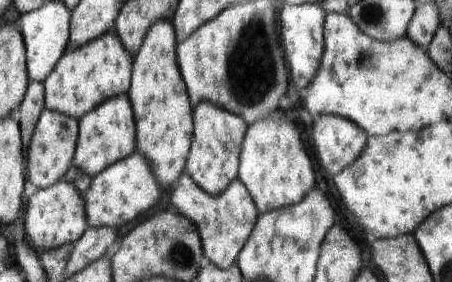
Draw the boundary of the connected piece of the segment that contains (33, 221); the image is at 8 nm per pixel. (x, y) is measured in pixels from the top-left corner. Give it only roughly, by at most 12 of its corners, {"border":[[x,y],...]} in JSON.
{"border":[[62,177],[36,190],[23,218],[38,254],[88,230],[84,194]]}

